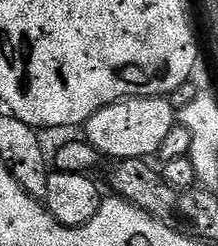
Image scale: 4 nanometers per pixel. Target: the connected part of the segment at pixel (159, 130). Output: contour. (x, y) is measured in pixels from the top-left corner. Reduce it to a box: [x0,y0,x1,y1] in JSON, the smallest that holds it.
[82,97,178,160]

